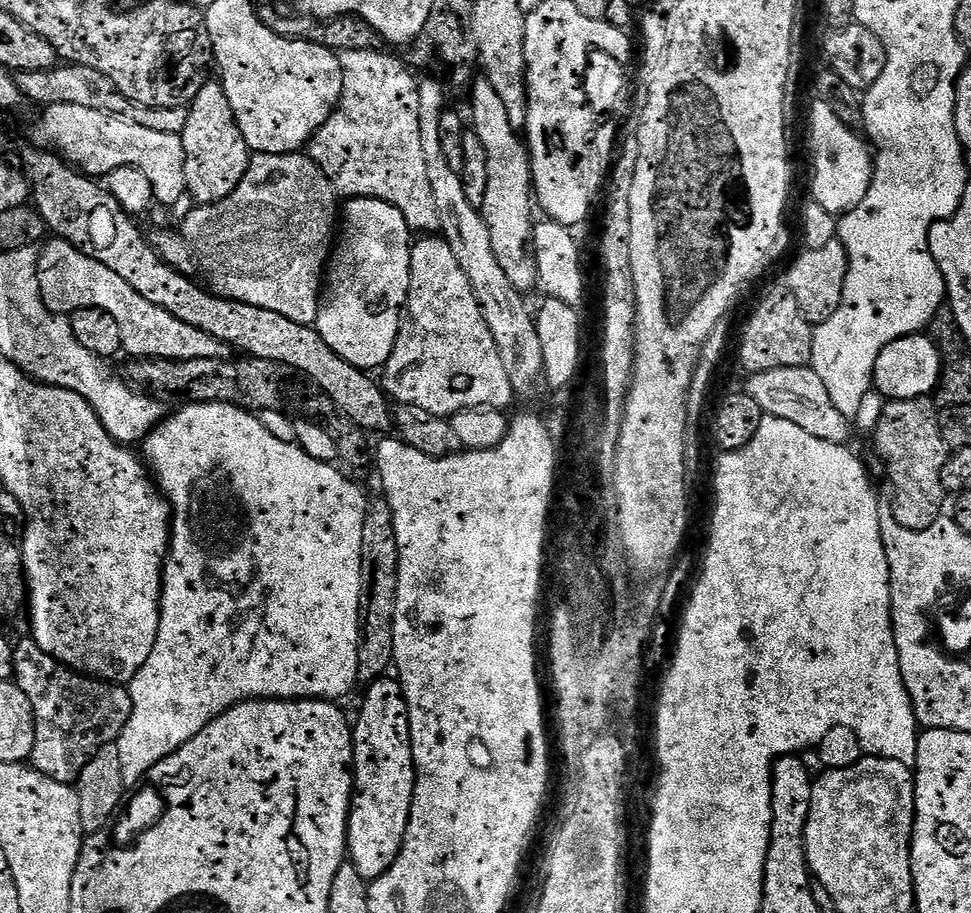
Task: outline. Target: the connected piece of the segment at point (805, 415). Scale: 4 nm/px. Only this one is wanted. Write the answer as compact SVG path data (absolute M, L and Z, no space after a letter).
M809 365L779 367L778 370L757 372L753 373L748 380L744 390L748 396L754 398L765 415L793 422L806 433L813 434L816 438L831 444L848 442L847 438L850 430L852 431L851 421L833 406L822 379Z

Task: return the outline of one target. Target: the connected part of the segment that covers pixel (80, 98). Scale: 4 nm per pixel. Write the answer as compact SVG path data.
M61 63L55 68L46 70L26 70L25 72L16 72L15 80L18 90L21 91L23 99L47 106L56 103L69 103L72 106L86 106L87 109L108 112L112 116L119 116L130 123L136 123L138 126L144 126L149 130L158 130L164 132L183 133L188 117L187 107L183 108L151 108L135 104L130 98L126 98L106 78L106 74L98 70L90 70L81 64Z

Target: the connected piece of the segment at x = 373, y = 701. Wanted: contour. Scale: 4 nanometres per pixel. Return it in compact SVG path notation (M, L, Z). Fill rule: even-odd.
M381 678L367 685L360 717L354 720L352 763L354 791L348 814L350 862L369 882L377 880L398 858L416 789L408 703L399 679Z

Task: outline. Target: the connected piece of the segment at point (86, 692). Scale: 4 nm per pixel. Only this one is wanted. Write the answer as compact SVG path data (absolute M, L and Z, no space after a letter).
M25 638L15 645L14 681L33 707L36 737L30 757L31 767L46 778L75 785L82 770L107 744L115 744L132 713L132 694L127 687L109 684L95 676L85 676L46 654L36 641Z

